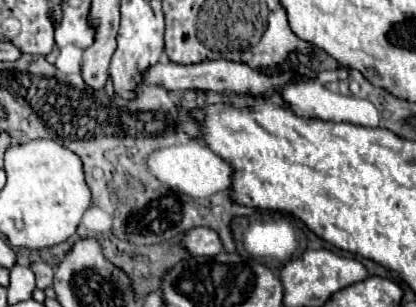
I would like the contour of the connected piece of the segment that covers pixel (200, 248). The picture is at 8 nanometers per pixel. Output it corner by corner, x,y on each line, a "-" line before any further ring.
193,228
183,238
183,246
195,256
215,256
223,250
219,234
211,228

